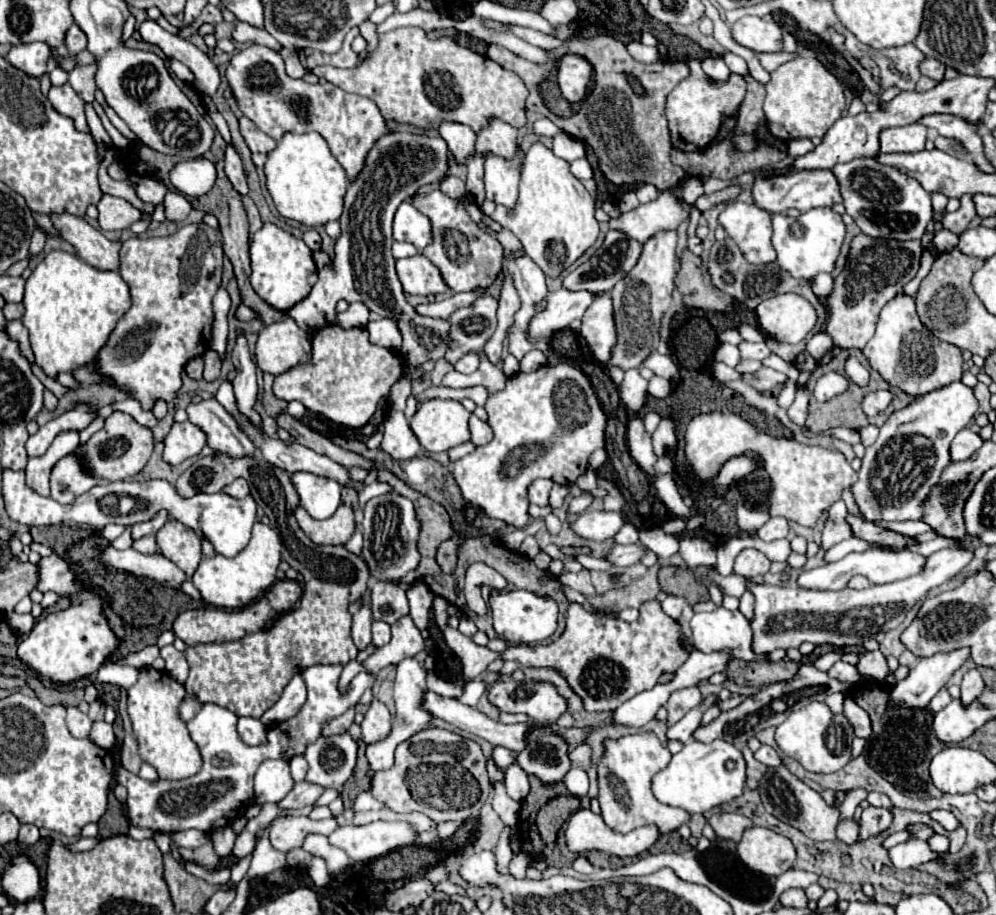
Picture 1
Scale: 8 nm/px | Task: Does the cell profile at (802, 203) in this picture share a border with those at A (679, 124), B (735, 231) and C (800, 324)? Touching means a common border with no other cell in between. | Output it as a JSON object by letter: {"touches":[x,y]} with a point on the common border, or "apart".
{"A":"apart","B":{"touches":[762,208]},"C":"apart"}

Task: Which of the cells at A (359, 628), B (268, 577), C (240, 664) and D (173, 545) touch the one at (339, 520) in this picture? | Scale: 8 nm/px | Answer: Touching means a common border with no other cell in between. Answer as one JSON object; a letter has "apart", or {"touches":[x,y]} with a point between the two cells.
{"A":"apart","B":"apart","C":{"touches":[309,537]},"D":"apart"}

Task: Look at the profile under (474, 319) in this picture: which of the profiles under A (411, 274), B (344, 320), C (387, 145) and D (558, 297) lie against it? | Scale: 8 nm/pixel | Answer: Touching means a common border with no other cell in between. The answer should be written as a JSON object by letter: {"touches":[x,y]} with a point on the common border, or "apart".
{"A":"apart","B":"apart","C":{"touches":[449,337]},"D":"apart"}

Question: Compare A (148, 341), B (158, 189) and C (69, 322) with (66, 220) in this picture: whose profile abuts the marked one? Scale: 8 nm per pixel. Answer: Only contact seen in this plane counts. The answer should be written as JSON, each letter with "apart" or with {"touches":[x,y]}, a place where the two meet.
{"A":{"touches":[119,256]},"B":"apart","C":{"touches":[93,266]}}

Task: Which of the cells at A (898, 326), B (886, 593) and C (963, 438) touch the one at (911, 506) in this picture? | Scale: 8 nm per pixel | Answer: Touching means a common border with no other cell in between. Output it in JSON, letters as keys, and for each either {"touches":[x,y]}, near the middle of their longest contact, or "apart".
{"A":{"touches":[939,387]},"B":"apart","C":{"touches":[951,442]}}

